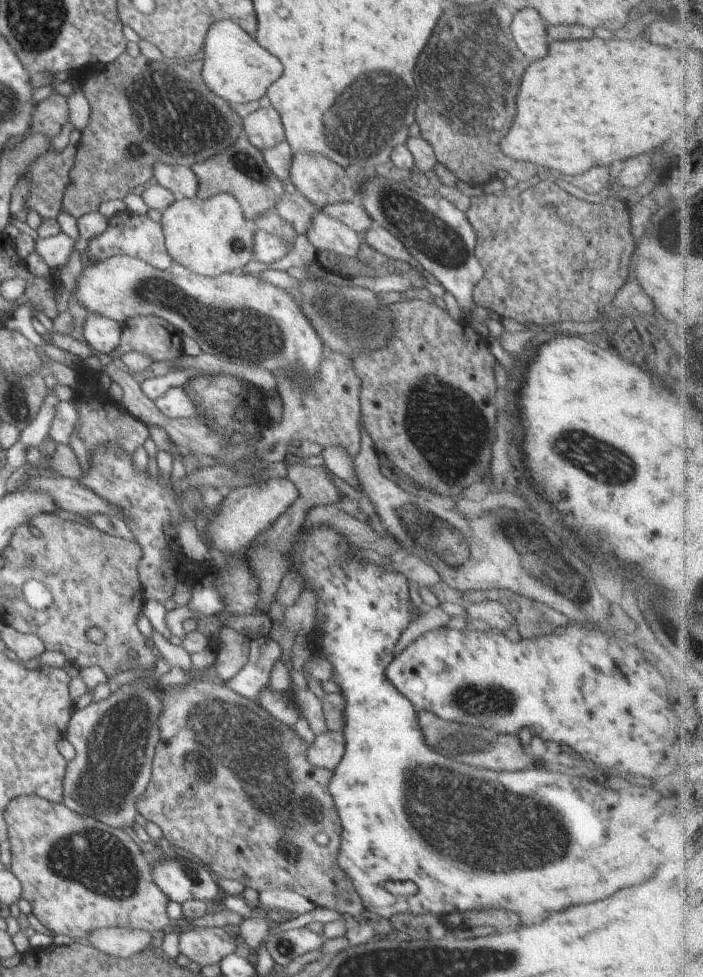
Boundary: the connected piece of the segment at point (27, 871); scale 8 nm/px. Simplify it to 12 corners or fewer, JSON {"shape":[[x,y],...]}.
{"shape":[[12,798],[11,872],[38,921],[171,926],[124,830]]}

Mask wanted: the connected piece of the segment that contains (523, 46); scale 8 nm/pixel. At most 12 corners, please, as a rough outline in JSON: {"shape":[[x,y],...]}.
{"shape":[[534,8],[513,11],[515,46],[538,59],[548,54],[547,25]]}

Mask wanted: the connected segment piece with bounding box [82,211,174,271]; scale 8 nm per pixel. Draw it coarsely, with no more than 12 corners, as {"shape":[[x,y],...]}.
{"shape":[[130,211],[108,219],[82,253],[119,255],[162,271],[174,264],[161,224]]}

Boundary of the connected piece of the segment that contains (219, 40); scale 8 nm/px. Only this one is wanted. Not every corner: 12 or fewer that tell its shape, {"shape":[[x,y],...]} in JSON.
{"shape":[[230,20],[210,26],[204,84],[230,106],[259,101],[282,62]]}

